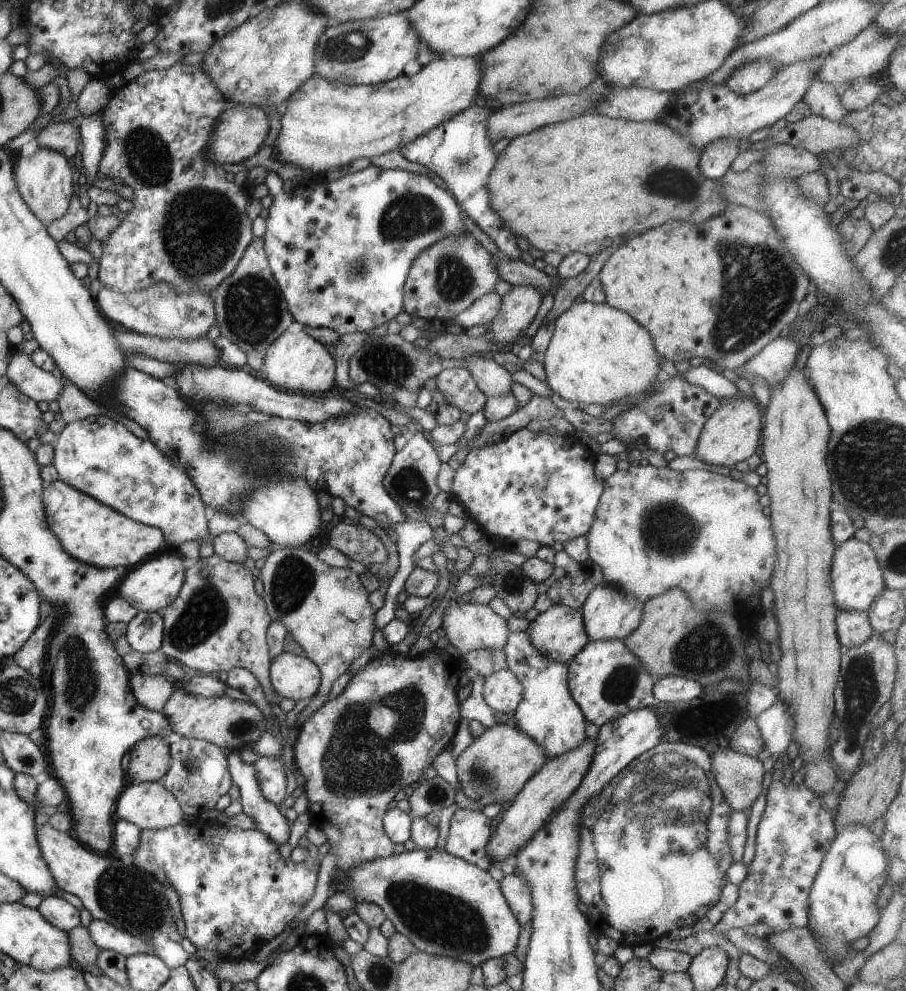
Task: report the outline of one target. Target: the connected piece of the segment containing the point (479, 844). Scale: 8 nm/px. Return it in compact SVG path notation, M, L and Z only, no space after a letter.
M457 808L450 821L444 850L474 864L486 855L485 846L492 834L492 819L482 811Z

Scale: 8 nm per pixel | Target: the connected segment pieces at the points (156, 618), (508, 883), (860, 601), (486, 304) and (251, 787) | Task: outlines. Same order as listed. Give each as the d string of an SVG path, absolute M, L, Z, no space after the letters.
M137 611L127 624L127 636L132 651L153 653L159 650L164 637L161 612Z
M506 875L500 882L508 906L523 927L533 917L533 898L529 884L522 876Z
M855 538L845 540L837 545L831 564L831 581L838 610L867 611L870 605L884 592L885 580L883 570L878 564L877 556L868 543Z
M492 291L477 298L464 312L458 313L452 323L460 325L464 330L489 322L498 314L502 304L501 296Z
M241 750L228 751L227 759L233 784L238 786L241 794L239 801L243 812L255 820L256 829L265 832L270 840L281 846L288 842L290 824L278 811L278 807L263 795L255 766L244 762L240 752Z

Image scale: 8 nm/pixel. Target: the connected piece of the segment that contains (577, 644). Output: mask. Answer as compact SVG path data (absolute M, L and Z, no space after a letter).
M563 604L551 606L529 622L527 631L531 643L553 661L568 664L590 640L583 623L582 611L582 609L574 610Z

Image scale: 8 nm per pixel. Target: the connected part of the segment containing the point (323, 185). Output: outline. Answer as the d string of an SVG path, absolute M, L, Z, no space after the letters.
M372 166L365 170L360 170L356 174L348 174L340 180L327 182L327 172L309 174L303 183L300 183L293 192L286 193L283 190L283 180L276 172L270 171L265 183L268 186L268 192L271 197L271 207L266 220L266 231L263 235L265 251L267 259L275 276L276 282L280 287L281 294L287 300L289 311L296 322L300 322L304 327L326 327L336 331L340 336L346 333L367 333L375 329L377 326L382 326L384 322L396 318L402 309L404 298L404 283L406 277L418 253L431 244L437 243L448 235L459 235L460 233L468 233L464 229L462 222L462 214L458 209L457 200L450 192L443 190L437 186L428 176L415 174L409 171L400 169L382 169Z

